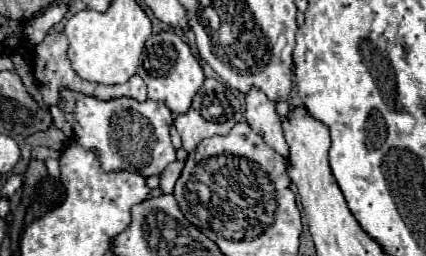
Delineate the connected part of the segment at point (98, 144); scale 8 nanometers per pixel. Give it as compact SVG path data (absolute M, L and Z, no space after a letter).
M63 89L59 109L73 125L73 139L83 147L93 147L105 171L127 169L137 171L143 177L151 177L161 175L163 169L177 159L169 137L169 125L173 123L171 111L163 103L153 103L151 99L145 103L137 103L135 99L111 99L109 103L101 103L93 97Z

